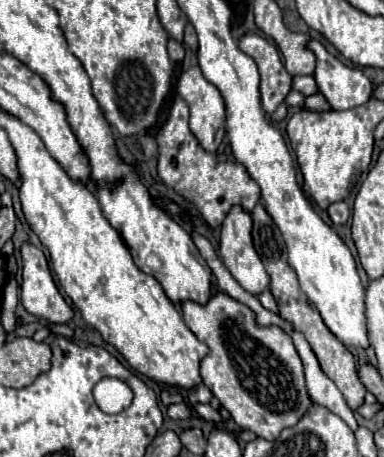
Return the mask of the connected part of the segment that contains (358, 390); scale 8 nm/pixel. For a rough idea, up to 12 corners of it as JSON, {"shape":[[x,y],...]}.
{"shape":[[258,203],[254,247],[278,313],[304,333],[350,409],[364,405],[350,349],[324,325],[288,265],[284,239]]}

